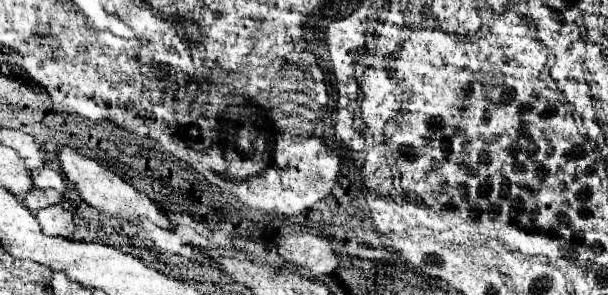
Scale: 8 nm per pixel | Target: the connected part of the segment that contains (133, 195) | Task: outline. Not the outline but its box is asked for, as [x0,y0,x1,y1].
[58,149,172,229]

